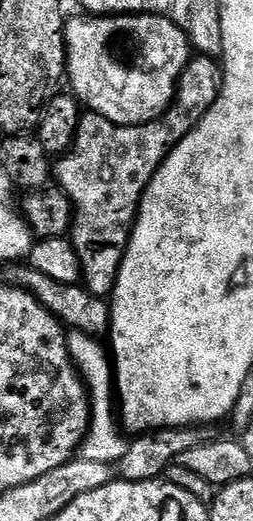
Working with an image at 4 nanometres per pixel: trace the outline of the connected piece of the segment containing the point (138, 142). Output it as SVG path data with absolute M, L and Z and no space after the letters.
M195 56L183 69L175 101L160 118L140 126L118 126L105 120L105 116L100 114L87 112L80 117L70 150L54 163L53 178L58 189L67 195L73 207L69 237L79 257L82 285L93 296L106 299L115 289L119 265L127 251L127 242L131 238L131 230L135 226L135 217L139 211L139 201L143 199L145 188L151 183L153 176L159 171L159 165L167 159L171 149L181 140L185 140L185 136L189 136L192 128L219 99L220 85L220 63L211 56Z

